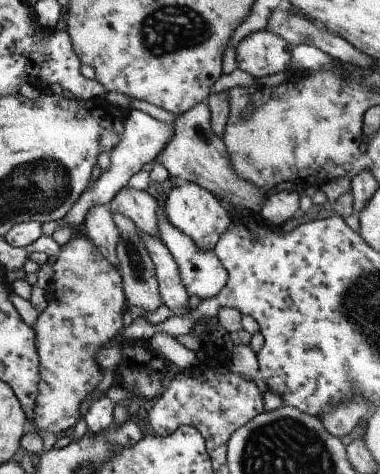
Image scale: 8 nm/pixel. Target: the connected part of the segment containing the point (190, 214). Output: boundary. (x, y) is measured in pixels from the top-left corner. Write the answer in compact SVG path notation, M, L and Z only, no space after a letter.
M192 181L175 183L166 201L165 215L174 226L190 235L202 250L214 250L233 222L226 206L211 191Z

